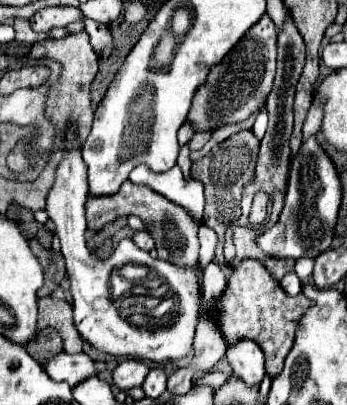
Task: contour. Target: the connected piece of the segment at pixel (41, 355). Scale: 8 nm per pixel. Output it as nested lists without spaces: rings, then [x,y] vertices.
[[[56,330],[50,332],[50,338],[48,338],[48,340],[44,340],[44,338],[38,336],[34,342],[30,342],[30,344],[26,346],[26,350],[28,350],[28,354],[30,354],[38,364],[42,364],[42,366],[46,366],[46,362],[48,362],[50,358],[54,358],[54,354],[64,352],[64,348],[62,348],[62,338],[60,338],[60,334],[58,334]]]

